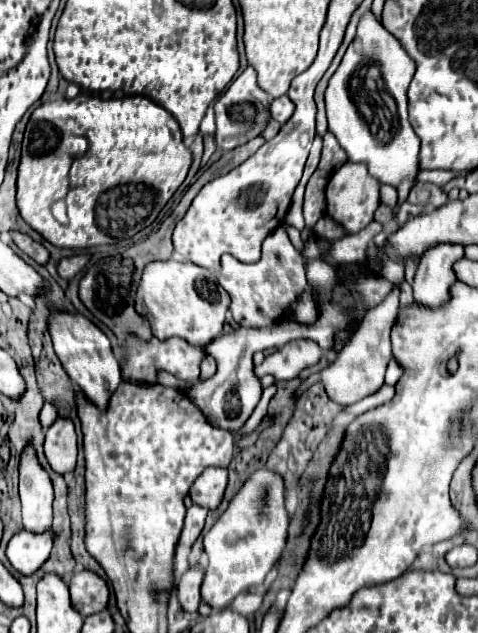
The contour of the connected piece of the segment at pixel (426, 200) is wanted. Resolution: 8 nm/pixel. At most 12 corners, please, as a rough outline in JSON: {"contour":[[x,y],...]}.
{"contour":[[415,183],[407,201],[435,207],[447,193],[433,183]]}

